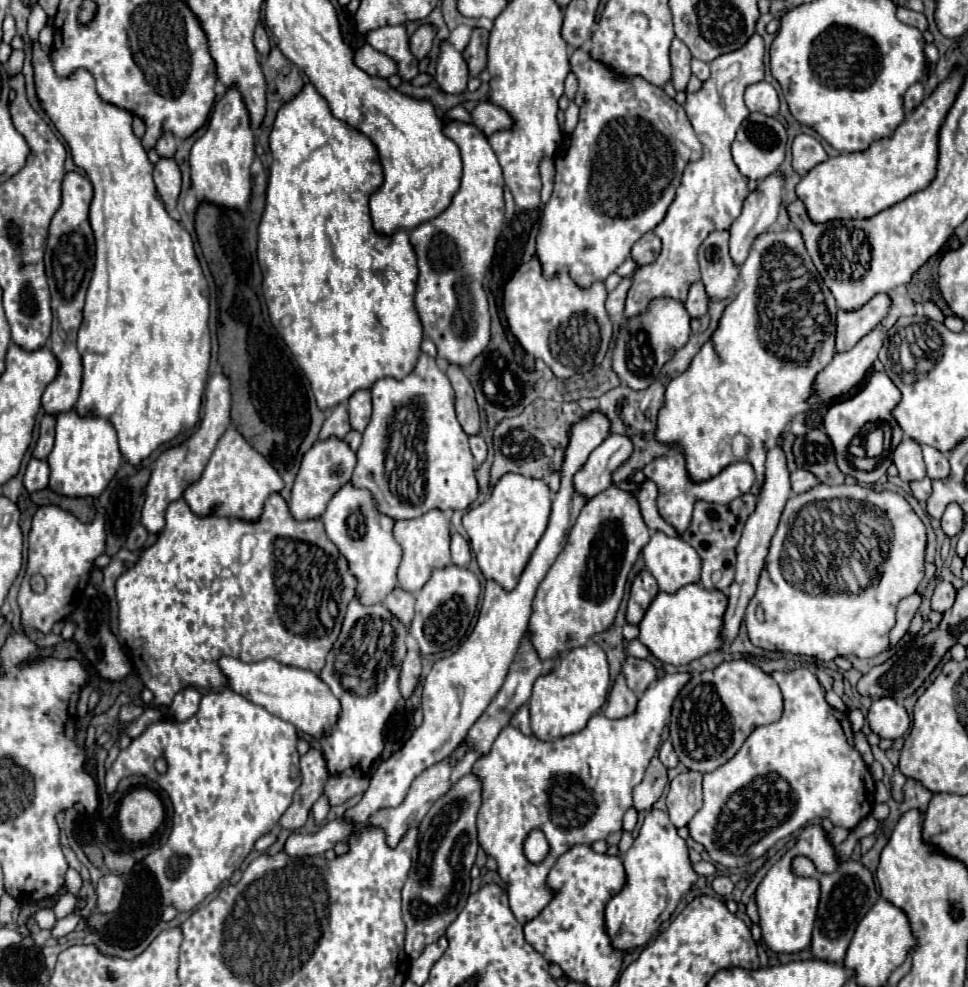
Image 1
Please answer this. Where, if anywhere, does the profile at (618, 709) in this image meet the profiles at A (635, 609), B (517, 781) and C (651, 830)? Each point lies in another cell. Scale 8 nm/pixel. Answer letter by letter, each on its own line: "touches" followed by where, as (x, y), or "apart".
A: apart
B: touches (624, 716)
C: apart

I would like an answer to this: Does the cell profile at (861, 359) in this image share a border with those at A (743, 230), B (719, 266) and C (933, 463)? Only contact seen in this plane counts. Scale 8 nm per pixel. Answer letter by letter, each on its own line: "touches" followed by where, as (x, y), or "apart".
A: apart
B: apart
C: apart

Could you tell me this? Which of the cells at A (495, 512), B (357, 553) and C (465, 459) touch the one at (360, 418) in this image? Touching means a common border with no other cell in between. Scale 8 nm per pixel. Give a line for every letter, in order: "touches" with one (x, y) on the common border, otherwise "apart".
A: apart
B: apart
C: touches (371, 410)

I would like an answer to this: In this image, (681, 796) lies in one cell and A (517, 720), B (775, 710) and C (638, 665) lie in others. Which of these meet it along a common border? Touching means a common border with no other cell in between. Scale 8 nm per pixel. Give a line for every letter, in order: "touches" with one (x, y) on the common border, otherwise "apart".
A: apart
B: touches (694, 770)
C: apart

